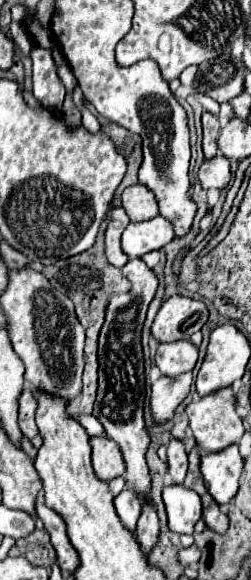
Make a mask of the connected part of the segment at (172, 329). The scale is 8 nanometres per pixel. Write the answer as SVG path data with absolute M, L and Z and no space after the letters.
M172 295L162 303L152 323L152 335L162 343L190 339L190 335L200 331L206 321L208 307L204 305L204 301Z

